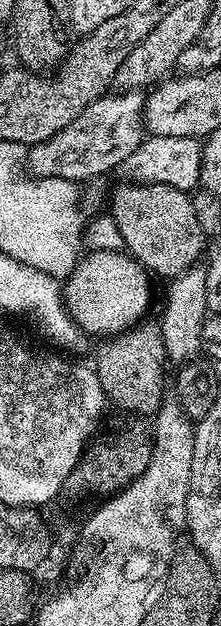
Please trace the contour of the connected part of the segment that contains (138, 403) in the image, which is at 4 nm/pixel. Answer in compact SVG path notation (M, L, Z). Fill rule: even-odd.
M142 321L135 327L130 327L127 331L122 331L120 335L110 338L97 351L97 363L95 370L99 377L99 385L103 385L103 393L110 404L123 407L135 417L153 417L162 403L166 402L165 395L165 346L161 340L161 329L156 322Z

